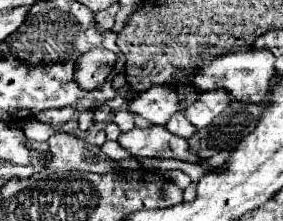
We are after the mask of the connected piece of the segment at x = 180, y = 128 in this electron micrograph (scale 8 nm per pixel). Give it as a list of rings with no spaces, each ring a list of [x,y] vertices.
[[[177,113],[175,117],[171,117],[171,121],[167,121],[167,125],[165,125],[171,133],[177,133],[177,135],[181,135],[181,137],[185,137],[185,139],[191,139],[193,135],[195,135],[195,127],[187,121],[187,117],[183,115],[183,113]]]

